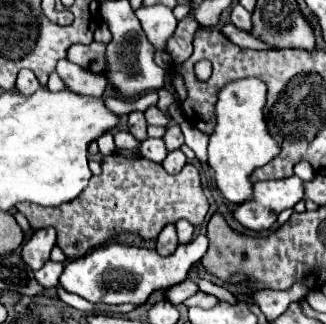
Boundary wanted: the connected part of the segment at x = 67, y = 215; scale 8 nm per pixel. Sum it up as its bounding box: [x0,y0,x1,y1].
[16,153,208,259]

